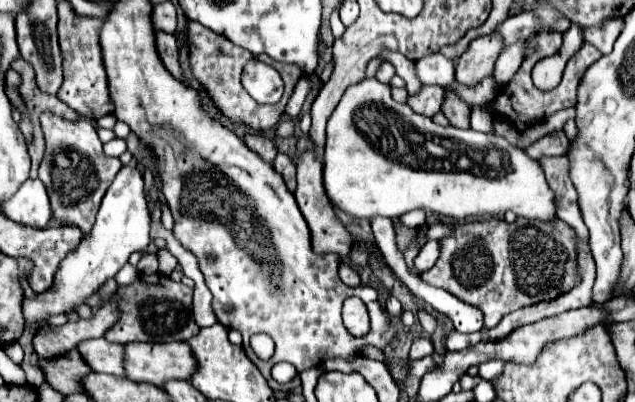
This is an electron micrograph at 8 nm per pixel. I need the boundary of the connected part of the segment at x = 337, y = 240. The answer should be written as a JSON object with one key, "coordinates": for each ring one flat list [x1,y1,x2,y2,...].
{"coordinates":[[303,151,296,162,297,188,295,199,299,203,299,209,311,229,313,235,313,251,317,253,337,253,339,257,345,257,351,251,353,239,347,233,347,229,341,225,341,221,335,217,335,211,331,209,331,203,327,201,327,195,323,193,323,167,321,159,315,151]]}

